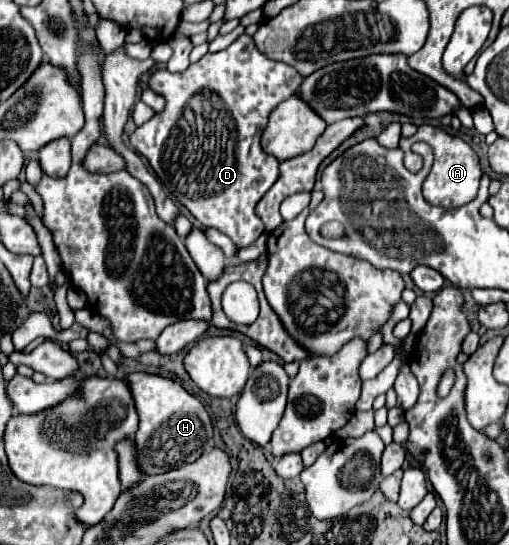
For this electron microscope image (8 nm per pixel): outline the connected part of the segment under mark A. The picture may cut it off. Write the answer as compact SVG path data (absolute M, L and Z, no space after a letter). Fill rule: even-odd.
M421 125L413 137L401 139L401 141L407 141L409 145L413 145L415 141L425 141L431 145L435 153L433 167L423 183L423 197L427 203L443 207L443 209L455 209L475 199L477 189L479 189L479 179L481 179L481 167L479 167L479 157L463 139L451 137L431 125Z

